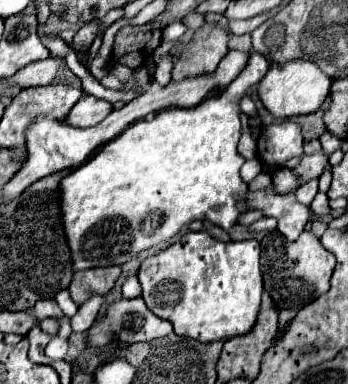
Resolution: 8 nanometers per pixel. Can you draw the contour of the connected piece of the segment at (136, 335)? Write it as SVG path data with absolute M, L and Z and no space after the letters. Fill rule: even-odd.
M142 298L134 300L118 300L114 302L102 322L90 328L88 342L92 346L104 346L110 340L118 338L122 342L150 342L154 338L164 338L172 332L172 324L168 320L152 314Z

